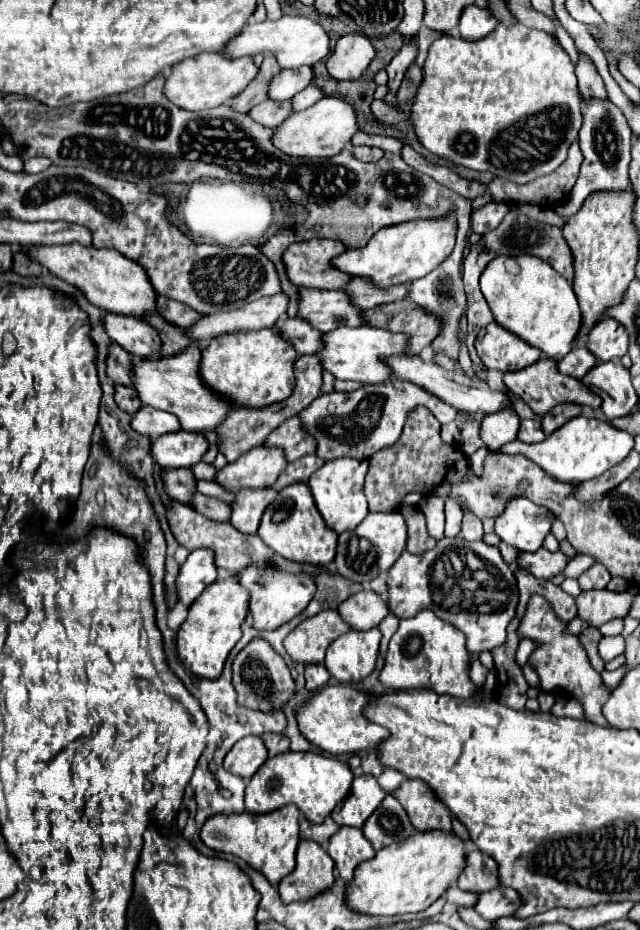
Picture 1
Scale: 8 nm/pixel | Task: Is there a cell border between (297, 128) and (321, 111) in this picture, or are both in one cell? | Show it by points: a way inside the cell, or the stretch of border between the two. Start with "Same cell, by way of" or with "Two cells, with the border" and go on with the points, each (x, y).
Same cell, by way of (311, 126)

